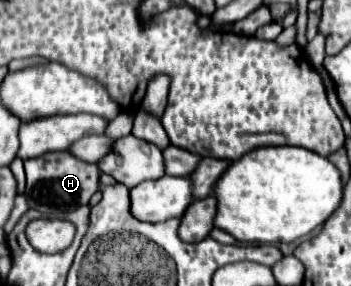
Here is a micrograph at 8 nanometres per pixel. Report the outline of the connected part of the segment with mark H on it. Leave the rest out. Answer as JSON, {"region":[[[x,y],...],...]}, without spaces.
{"region":[[[55,151],[25,161],[27,173],[27,203],[31,209],[41,213],[69,213],[81,205],[87,205],[89,199],[101,189],[99,175],[101,169],[97,163],[87,163],[77,159],[69,151]]]}

